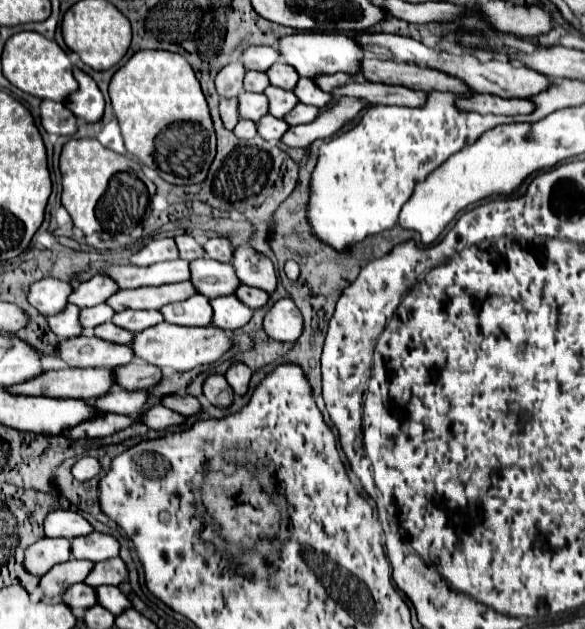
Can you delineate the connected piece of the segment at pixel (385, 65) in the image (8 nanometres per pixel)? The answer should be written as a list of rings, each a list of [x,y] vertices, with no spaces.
[[[367,55],[363,61],[365,79],[389,83],[389,85],[405,85],[411,89],[423,91],[451,91],[451,93],[467,93],[471,91],[463,79],[449,77],[443,71],[433,71],[431,67],[417,67],[397,61],[377,59],[377,55]]]

